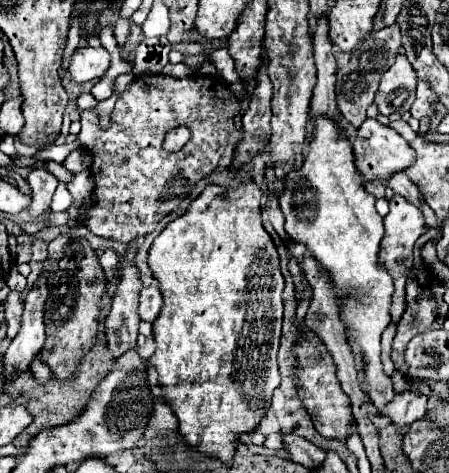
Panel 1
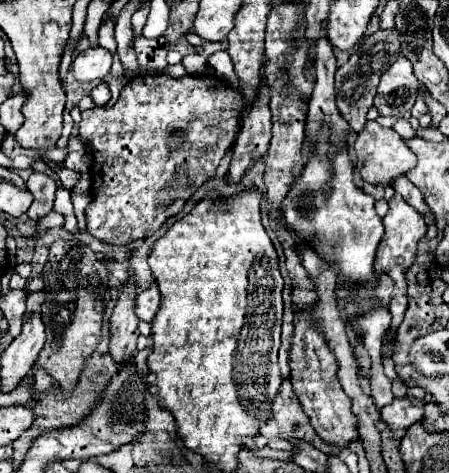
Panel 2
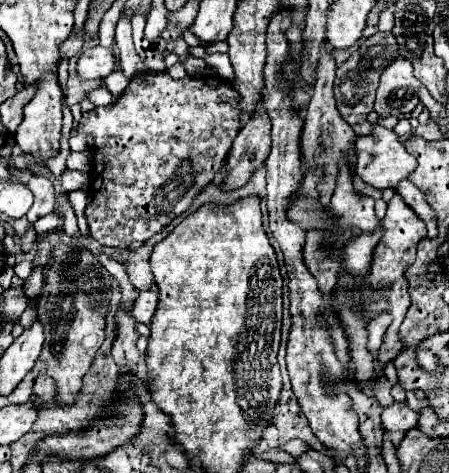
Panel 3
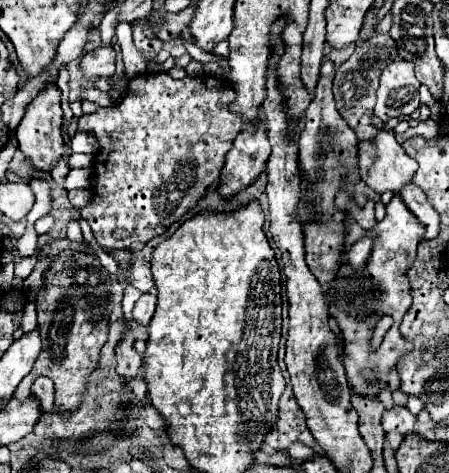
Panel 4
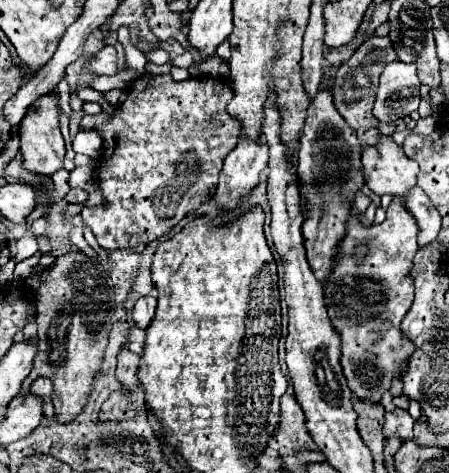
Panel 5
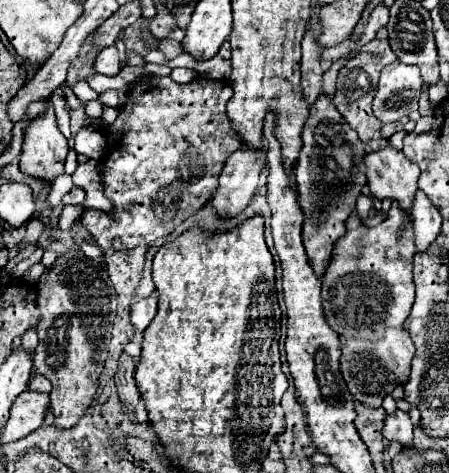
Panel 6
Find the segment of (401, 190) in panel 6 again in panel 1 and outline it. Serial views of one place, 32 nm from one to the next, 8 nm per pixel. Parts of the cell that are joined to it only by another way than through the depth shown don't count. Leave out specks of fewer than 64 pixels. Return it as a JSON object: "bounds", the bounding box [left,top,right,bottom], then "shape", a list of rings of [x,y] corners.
{"bounds":[354,118,416,182],"shape":[[[368,118],[362,128],[356,132],[356,140],[354,140],[354,162],[358,172],[362,174],[364,180],[372,182],[372,180],[382,180],[386,182],[388,176],[392,176],[392,172],[404,172],[406,168],[410,168],[416,162],[416,152],[412,152],[412,148],[408,148],[408,142],[392,128],[382,126],[378,120]]]}

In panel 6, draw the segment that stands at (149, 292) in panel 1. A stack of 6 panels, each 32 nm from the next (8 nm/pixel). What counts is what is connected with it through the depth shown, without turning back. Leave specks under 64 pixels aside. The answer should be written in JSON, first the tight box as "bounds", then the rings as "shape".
{"bounds":[130,296,156,332],"shape":[[[156,296],[144,298],[144,300],[136,300],[130,308],[130,318],[132,318],[132,326],[138,332],[144,332],[148,328],[148,324],[154,320],[156,316]]]}

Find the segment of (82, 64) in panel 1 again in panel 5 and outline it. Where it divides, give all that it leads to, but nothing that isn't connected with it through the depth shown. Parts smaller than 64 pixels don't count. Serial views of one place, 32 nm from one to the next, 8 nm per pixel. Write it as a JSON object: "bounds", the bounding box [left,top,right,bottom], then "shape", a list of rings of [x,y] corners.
{"bounds":[86,46,118,76],"shape":[[[104,46],[96,58],[92,58],[86,66],[90,68],[90,74],[94,76],[100,76],[100,74],[106,74],[106,76],[114,76],[118,72],[118,66],[116,66],[116,48],[114,46]]]}

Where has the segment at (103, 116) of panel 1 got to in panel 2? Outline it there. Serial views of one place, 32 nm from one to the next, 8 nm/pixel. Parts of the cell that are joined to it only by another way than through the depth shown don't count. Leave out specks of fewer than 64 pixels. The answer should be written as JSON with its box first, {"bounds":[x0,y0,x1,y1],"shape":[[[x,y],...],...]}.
{"bounds":[103,74,128,108],"shape":[[[110,74],[104,77],[103,81],[108,84],[109,89],[112,93],[111,99],[106,105],[103,106],[103,108],[111,108],[117,102],[121,90],[127,85],[128,82],[125,81],[124,75],[113,76]]]}

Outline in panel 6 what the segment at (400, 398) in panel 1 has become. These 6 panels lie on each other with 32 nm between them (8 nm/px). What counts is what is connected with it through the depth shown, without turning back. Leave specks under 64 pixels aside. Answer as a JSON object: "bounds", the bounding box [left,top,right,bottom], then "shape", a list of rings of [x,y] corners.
{"bounds":[382,410,412,448],"shape":[[[396,410],[394,414],[388,414],[382,434],[388,442],[398,442],[402,448],[412,448],[412,422],[410,422],[410,416],[402,410]]]}

